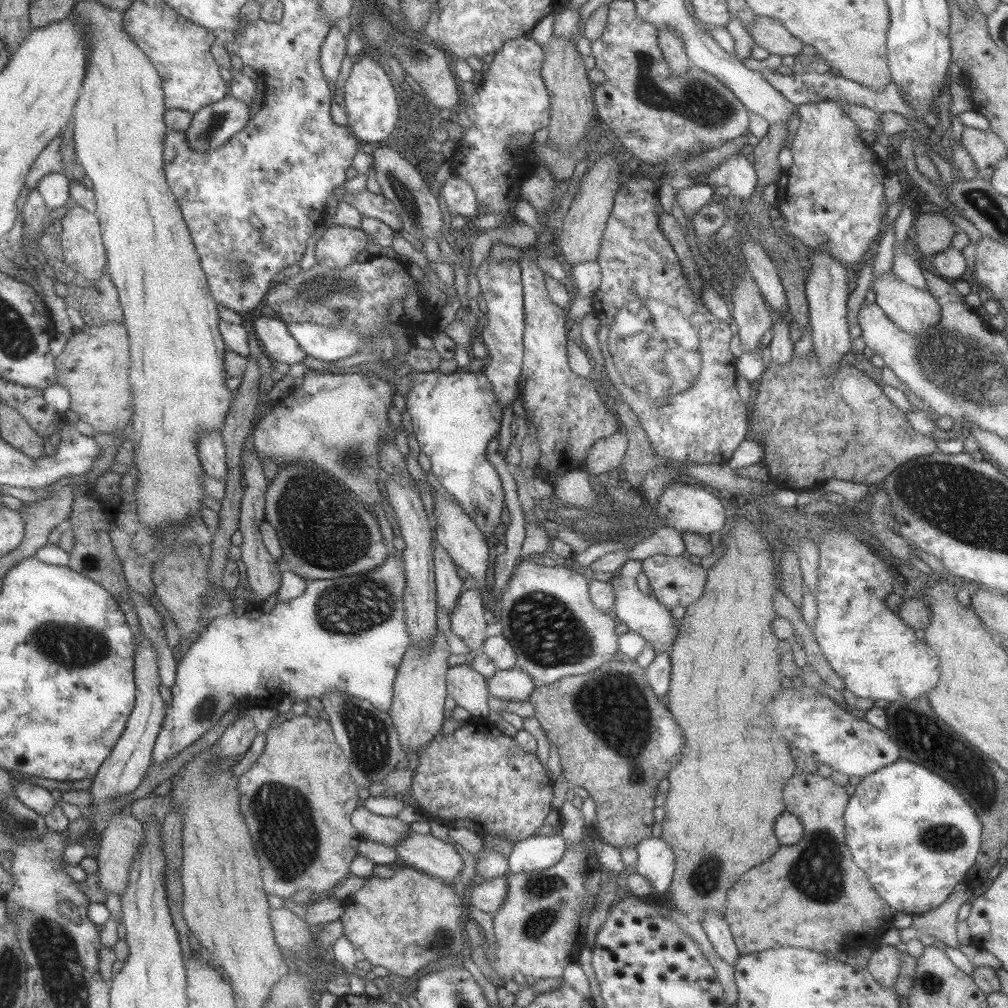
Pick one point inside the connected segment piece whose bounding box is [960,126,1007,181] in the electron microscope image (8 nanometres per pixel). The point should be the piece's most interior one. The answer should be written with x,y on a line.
985,148

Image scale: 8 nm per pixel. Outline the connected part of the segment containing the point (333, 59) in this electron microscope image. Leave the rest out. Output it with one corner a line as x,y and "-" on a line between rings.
335,25
329,27
319,49
319,60
325,80
329,80
336,88
341,85
337,76
339,76
339,67
345,51
346,38
343,36
343,32
340,32

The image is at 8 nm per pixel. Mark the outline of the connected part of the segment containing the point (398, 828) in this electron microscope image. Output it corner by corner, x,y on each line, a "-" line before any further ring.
363,805
357,806
349,814
353,828
359,837
372,842
381,842
385,846
395,846
401,838
410,834
410,826
400,822
396,817
379,816
369,812

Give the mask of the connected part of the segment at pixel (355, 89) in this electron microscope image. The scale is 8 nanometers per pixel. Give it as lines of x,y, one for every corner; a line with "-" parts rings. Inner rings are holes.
356,57
350,68
349,76
344,82
344,112
346,113
346,126
358,140
371,145
378,145
384,141
397,124
397,100
395,90
381,66
371,57

